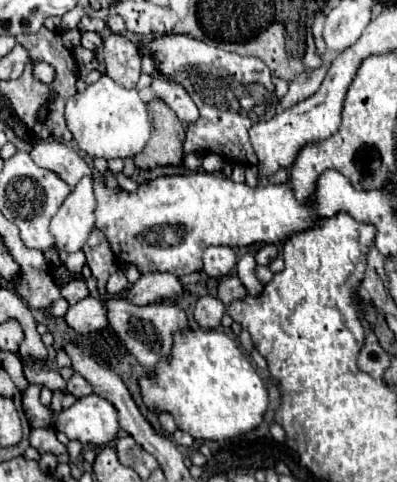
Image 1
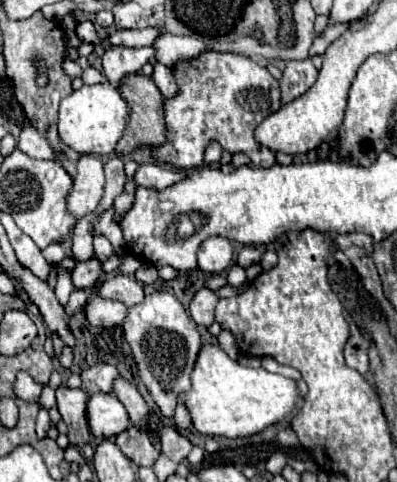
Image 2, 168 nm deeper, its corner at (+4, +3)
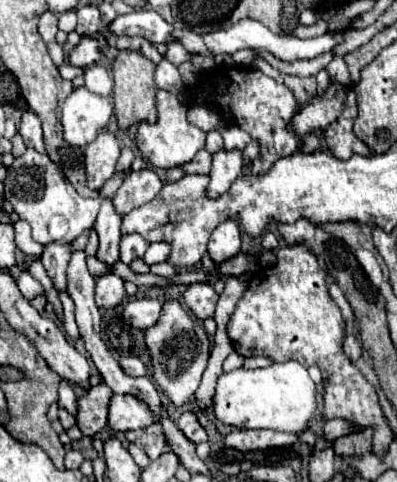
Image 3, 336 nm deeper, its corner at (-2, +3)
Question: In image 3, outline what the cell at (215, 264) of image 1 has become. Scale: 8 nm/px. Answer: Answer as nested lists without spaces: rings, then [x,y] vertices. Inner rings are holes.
[[[227,219],[227,221],[219,223],[209,237],[207,251],[217,265],[235,257],[241,251],[241,229],[239,229],[237,221]]]

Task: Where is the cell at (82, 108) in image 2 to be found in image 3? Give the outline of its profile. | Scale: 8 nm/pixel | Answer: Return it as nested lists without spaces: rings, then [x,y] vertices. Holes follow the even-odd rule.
[[[85,87],[75,89],[61,107],[63,137],[75,147],[87,147],[97,137],[97,131],[109,125],[113,117],[113,103],[99,97]]]

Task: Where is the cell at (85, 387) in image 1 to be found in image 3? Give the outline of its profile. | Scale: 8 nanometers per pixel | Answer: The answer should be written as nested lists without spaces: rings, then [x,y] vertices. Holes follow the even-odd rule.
[[[123,357],[121,367],[123,367],[123,371],[127,371],[127,375],[133,375],[133,377],[147,375],[147,367],[141,361],[141,357]]]

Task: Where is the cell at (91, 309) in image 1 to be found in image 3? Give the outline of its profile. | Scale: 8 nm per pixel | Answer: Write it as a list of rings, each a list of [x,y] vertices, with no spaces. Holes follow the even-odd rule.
[[[137,299],[127,303],[123,309],[123,317],[129,325],[137,329],[147,329],[153,327],[159,321],[159,315],[163,311],[163,301],[159,299]]]

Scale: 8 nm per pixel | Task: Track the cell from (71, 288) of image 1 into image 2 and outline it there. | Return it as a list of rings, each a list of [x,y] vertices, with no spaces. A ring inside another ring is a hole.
[[[97,259],[85,261],[85,263],[77,263],[77,267],[73,269],[73,287],[75,289],[91,289],[97,281],[97,277],[101,275],[101,263]]]

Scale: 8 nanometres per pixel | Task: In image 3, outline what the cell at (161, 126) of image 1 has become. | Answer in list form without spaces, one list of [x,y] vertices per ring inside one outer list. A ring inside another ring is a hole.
[[[121,49],[111,65],[113,77],[115,77],[115,87],[113,87],[113,101],[115,101],[115,117],[119,121],[121,129],[127,129],[133,123],[139,121],[157,121],[157,109],[155,109],[155,93],[157,93],[157,85],[153,81],[153,71],[155,71],[155,63],[151,59],[147,59],[143,53],[139,51],[131,51],[131,49]]]

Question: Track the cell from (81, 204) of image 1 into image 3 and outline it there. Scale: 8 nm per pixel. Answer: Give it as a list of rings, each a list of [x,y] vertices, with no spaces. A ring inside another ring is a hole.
[[[103,127],[95,141],[85,147],[85,167],[87,167],[87,185],[91,189],[101,189],[103,183],[113,175],[119,159],[119,139],[109,129]]]

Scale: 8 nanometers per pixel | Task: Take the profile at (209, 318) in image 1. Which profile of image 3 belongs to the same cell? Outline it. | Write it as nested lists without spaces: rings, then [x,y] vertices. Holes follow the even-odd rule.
[[[193,283],[183,293],[183,301],[197,319],[207,319],[213,317],[219,295],[213,291],[209,283]]]

